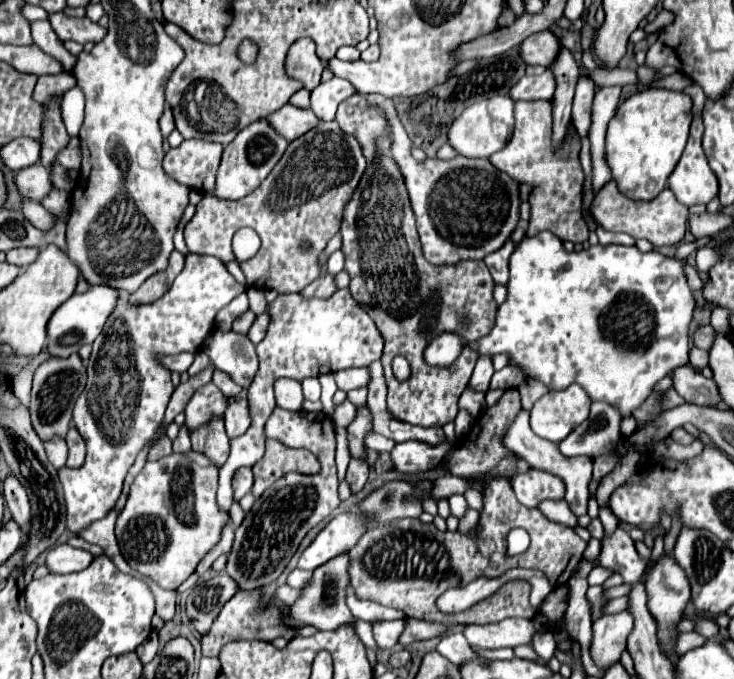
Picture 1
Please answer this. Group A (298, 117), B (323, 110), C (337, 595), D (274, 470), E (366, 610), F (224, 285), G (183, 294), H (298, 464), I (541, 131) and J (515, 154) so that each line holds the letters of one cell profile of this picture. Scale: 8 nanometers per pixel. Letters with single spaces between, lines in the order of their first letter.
A
B
C
D H
E
F G
I J

